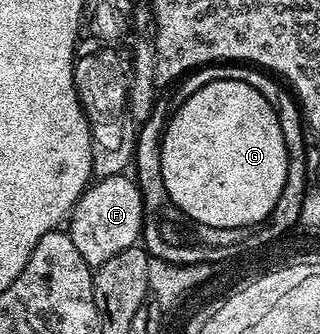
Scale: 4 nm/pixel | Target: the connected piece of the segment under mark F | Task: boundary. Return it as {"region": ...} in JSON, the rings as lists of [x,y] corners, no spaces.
{"region":[[[129,174],[113,175],[91,182],[68,216],[68,234],[72,245],[76,245],[80,257],[84,257],[84,261],[91,269],[98,268],[121,250],[126,250],[139,242],[142,211],[144,204],[141,189]]]}

